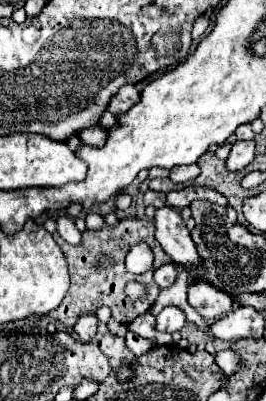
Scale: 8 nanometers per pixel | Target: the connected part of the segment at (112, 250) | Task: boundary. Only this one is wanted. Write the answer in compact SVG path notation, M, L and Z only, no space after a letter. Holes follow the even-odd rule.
M125 217L121 219L117 225L105 225L103 229L97 229L97 231L91 231L91 229L85 229L83 231L83 239L79 245L69 245L65 243L57 233L55 233L55 239L59 243L59 247L63 249L65 257L67 257L67 263L69 263L69 275L71 275L71 287L67 291L67 295L63 297L61 305L57 309L53 309L49 313L49 317L53 321L59 321L63 323L65 327L73 327L75 325L75 319L85 313L85 311L97 311L99 307L107 305L113 313L113 319L127 325L131 323L135 317L147 313L151 309L151 305L155 303L157 295L159 295L159 287L157 283L153 281L153 273L143 273L143 275L131 275L127 273L125 269L125 255L127 251L139 243L139 241L145 241L153 255L155 255L155 261L153 261L153 269L169 263L171 259L167 259L165 251L159 247L159 243L155 243L155 227L153 223L149 223L147 219L135 219L135 217ZM129 281L145 281L145 287L147 287L147 293L145 297L141 299L129 299L125 295L125 285Z

